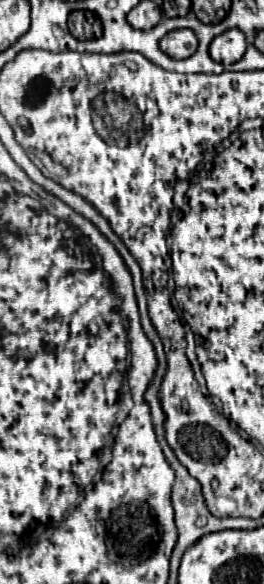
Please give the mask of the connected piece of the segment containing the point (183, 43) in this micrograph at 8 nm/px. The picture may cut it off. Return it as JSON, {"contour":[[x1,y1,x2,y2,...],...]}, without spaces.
{"contour":[[172,30,160,40,160,50,174,60,190,58,198,48,198,38,192,30]]}

